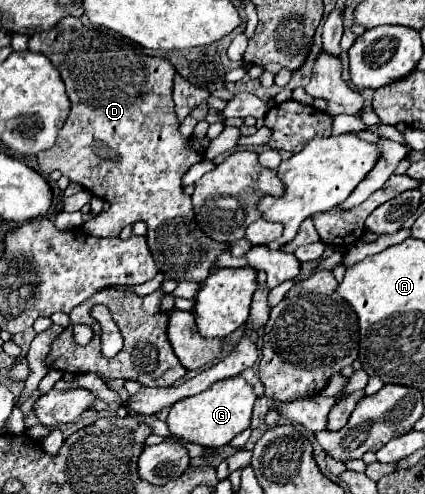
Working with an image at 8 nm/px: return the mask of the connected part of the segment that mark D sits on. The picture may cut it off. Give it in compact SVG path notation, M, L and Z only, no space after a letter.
M73 16L63 18L55 28L47 32L33 34L29 40L29 50L45 54L53 62L67 86L67 96L71 100L71 112L59 130L55 146L37 154L41 170L45 174L59 170L71 182L81 184L93 196L109 202L107 212L97 214L87 224L83 224L85 232L99 238L113 238L119 236L125 226L143 220L147 222L147 244L151 256L165 280L187 280L197 284L205 282L217 258L231 246L211 240L197 226L191 198L183 192L181 178L193 164L203 160L203 152L191 150L193 140L187 140L179 132L179 120L171 98L175 76L171 62L143 54L135 42L115 32L87 28L79 18Z

